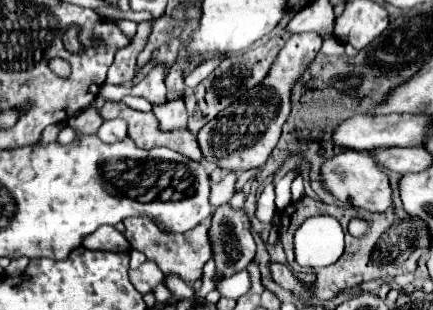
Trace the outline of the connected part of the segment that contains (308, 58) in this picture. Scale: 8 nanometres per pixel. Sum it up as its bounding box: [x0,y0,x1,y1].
[197,34,323,170]

